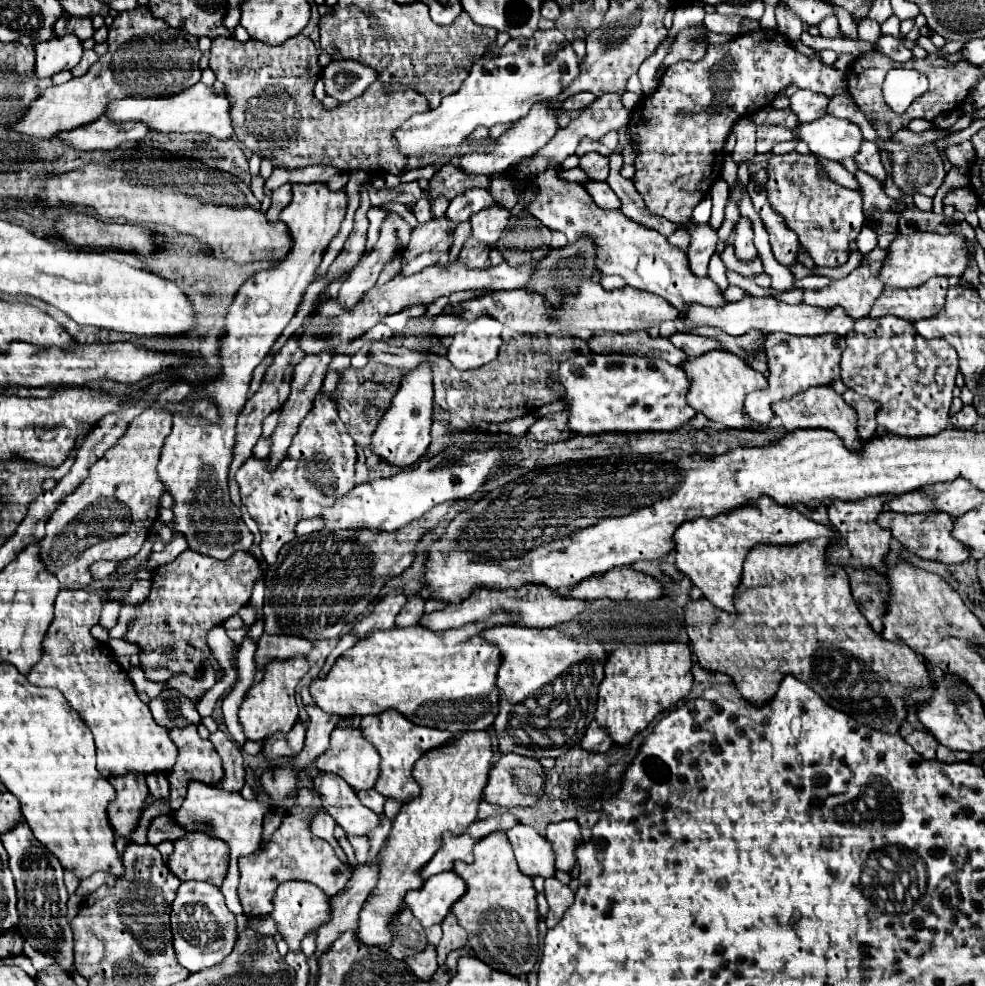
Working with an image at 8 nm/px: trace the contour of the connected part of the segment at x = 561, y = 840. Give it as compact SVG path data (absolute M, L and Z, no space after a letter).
M562 820L556 824L550 824L546 828L546 840L552 844L552 850L556 854L556 866L558 870L572 872L576 866L576 848L582 844L580 826L576 820Z

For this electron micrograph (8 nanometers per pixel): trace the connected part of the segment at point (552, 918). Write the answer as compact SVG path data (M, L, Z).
M548 878L546 880L546 898L548 898L548 904L550 904L550 912L546 916L546 926L554 928L560 922L566 908L572 906L574 892L568 886L560 884L556 878Z

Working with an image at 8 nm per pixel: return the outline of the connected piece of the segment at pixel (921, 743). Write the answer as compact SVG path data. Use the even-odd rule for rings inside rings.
M914 730L914 732L908 734L904 740L906 740L906 742L914 748L914 752L920 754L924 760L932 760L932 758L934 758L938 742L936 742L936 738L934 738L930 732L918 732L918 730Z

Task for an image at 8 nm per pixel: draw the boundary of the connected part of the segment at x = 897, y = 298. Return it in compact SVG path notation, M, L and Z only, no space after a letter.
M930 278L930 282L914 288L914 290L898 290L888 286L882 296L874 302L870 316L898 316L908 322L918 322L924 318L936 316L946 300L948 280L946 278Z

